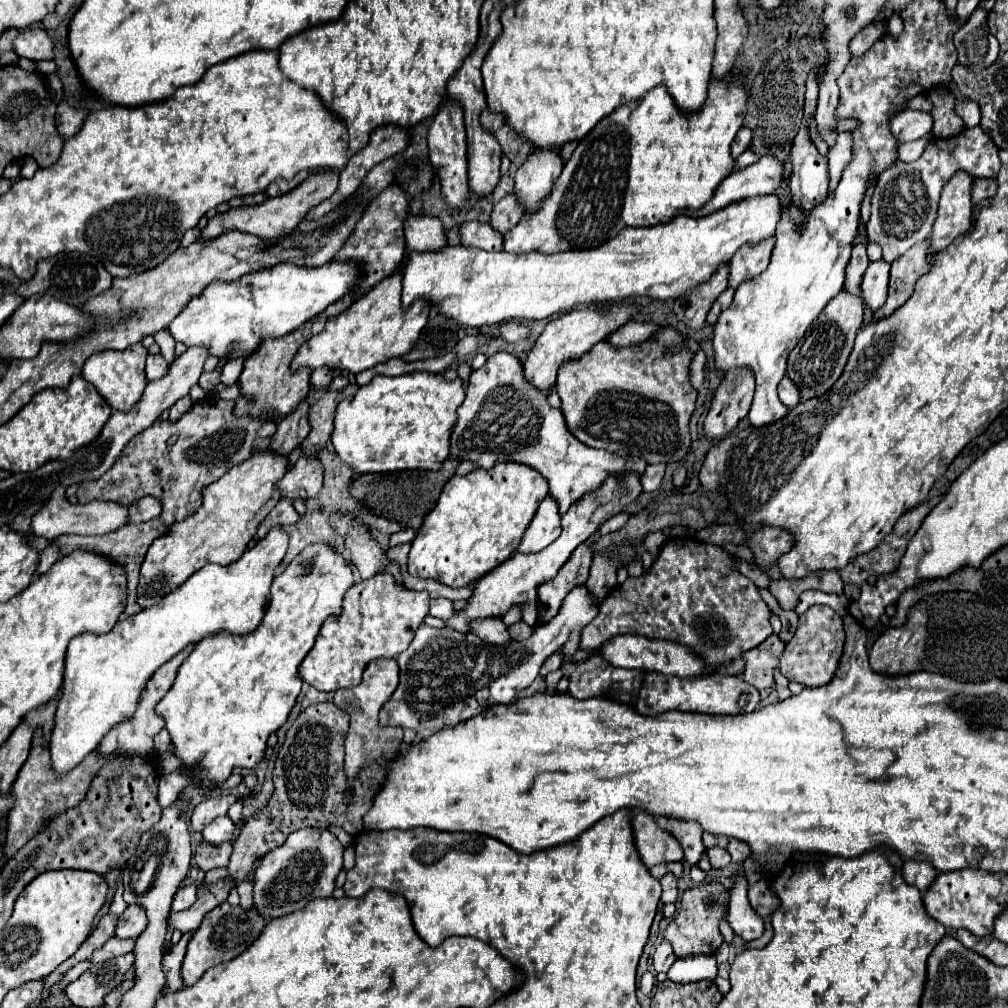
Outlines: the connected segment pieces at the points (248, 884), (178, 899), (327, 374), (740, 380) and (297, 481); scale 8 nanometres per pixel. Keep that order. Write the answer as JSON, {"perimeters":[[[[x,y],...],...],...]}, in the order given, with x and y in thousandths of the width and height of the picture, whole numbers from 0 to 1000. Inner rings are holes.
{"perimeters":[[[[244,872],[242,876],[234,878],[236,888],[238,888],[238,898],[250,900],[250,872]]],[[[185,878],[181,880],[175,888],[173,888],[173,894],[171,894],[171,906],[177,906],[177,904],[183,904],[187,900],[192,898],[192,894],[196,892],[194,888],[194,878]]],[[[310,368],[308,382],[312,388],[323,388],[329,378],[329,368]]],[[[742,366],[722,368],[712,382],[704,408],[698,416],[698,430],[702,436],[720,434],[744,408],[748,390],[748,372]]],[[[296,455],[294,463],[290,467],[286,467],[276,479],[274,485],[278,487],[280,493],[284,493],[286,497],[294,497],[296,493],[306,497],[308,493],[313,493],[315,487],[319,485],[319,461],[315,455],[310,455],[310,459],[306,459],[306,455]]]]}

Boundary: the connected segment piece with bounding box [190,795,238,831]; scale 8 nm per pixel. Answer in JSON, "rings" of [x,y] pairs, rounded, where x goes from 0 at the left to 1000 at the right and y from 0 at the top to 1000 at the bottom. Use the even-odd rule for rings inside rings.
{"rings":[[[222,789],[222,791],[210,791],[200,795],[198,799],[192,801],[190,811],[188,811],[188,818],[190,824],[200,824],[206,816],[210,816],[214,811],[220,811],[226,807],[228,799],[232,799],[236,795],[234,789]]]}

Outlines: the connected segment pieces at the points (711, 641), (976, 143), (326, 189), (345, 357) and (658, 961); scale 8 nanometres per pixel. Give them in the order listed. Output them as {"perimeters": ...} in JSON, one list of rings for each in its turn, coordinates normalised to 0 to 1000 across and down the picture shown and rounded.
{"perimeters":[[[[671,533],[661,537],[661,541],[655,545],[653,555],[639,570],[631,574],[623,572],[617,580],[607,584],[607,588],[593,600],[593,610],[577,626],[575,642],[589,644],[595,642],[601,634],[619,628],[681,640],[692,652],[696,652],[700,660],[708,664],[716,664],[722,658],[726,658],[730,652],[736,652],[736,648],[748,644],[760,632],[764,632],[766,620],[764,620],[762,600],[752,590],[750,580],[728,563],[726,549],[722,549],[718,543],[712,541],[692,539],[690,535],[685,533]]],[[[972,126],[956,128],[952,134],[940,138],[925,138],[911,160],[889,160],[885,166],[873,172],[865,193],[865,213],[859,229],[861,237],[875,245],[877,259],[885,261],[903,245],[921,237],[929,219],[933,189],[938,180],[952,168],[958,168],[967,177],[988,176],[992,170],[990,146],[980,132],[972,130]]],[[[323,168],[319,172],[308,174],[302,182],[298,182],[298,186],[290,188],[286,193],[280,193],[280,195],[274,195],[274,197],[264,197],[262,201],[252,203],[252,205],[236,205],[236,207],[226,207],[224,211],[212,213],[206,219],[206,223],[198,229],[196,239],[214,237],[216,233],[220,233],[224,229],[230,229],[230,227],[254,233],[254,235],[258,235],[264,241],[272,239],[278,233],[286,233],[288,229],[292,229],[294,223],[304,215],[304,211],[310,205],[313,205],[315,201],[319,201],[321,197],[325,197],[333,189],[333,186],[335,186],[335,170],[333,168]]],[[[389,271],[377,283],[371,283],[365,293],[359,293],[339,309],[337,313],[329,313],[323,318],[323,324],[308,334],[298,348],[294,350],[288,366],[294,370],[300,364],[315,366],[345,366],[349,372],[355,372],[363,366],[369,366],[377,360],[383,360],[389,354],[401,354],[413,340],[419,324],[423,322],[427,309],[425,299],[413,299],[405,309],[399,309],[397,303],[397,271]]],[[[657,934],[653,939],[651,939],[651,945],[649,945],[649,961],[653,963],[653,965],[661,965],[665,959],[667,959],[667,955],[671,953],[671,947],[669,947],[669,943],[667,943],[667,939],[661,936],[661,934]]]]}

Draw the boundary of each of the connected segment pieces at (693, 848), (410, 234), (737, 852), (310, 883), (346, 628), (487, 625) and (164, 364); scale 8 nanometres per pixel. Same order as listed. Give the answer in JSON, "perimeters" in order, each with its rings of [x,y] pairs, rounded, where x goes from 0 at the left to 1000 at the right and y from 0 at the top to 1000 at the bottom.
{"perimeters":[[[[651,813],[653,820],[657,820],[659,824],[667,826],[671,830],[671,834],[677,838],[679,842],[679,856],[688,860],[692,858],[692,854],[698,848],[698,838],[696,838],[696,824],[694,820],[690,820],[690,816],[675,816],[673,813]]],[[[411,213],[403,221],[403,249],[433,249],[442,243],[442,233],[437,217]]],[[[724,832],[724,836],[722,836],[722,846],[726,848],[726,854],[728,854],[728,856],[736,856],[738,852],[744,850],[746,844],[744,844],[742,836],[732,834],[732,832]]],[[[302,820],[292,824],[282,838],[262,848],[252,864],[252,898],[272,912],[300,902],[310,892],[327,890],[331,884],[331,872],[339,862],[339,846],[341,840],[333,828],[323,822]]],[[[373,568],[367,574],[351,578],[339,598],[337,610],[327,610],[308,644],[298,658],[298,672],[317,686],[333,686],[353,682],[361,662],[369,654],[389,654],[397,650],[409,636],[415,620],[425,610],[425,586],[407,586],[385,568]]],[[[480,614],[480,618],[472,618],[472,622],[468,622],[468,628],[484,640],[500,640],[508,634],[498,614]]],[[[147,352],[145,356],[145,374],[147,378],[153,378],[153,376],[159,376],[167,370],[167,358],[161,356],[161,352]]]]}

